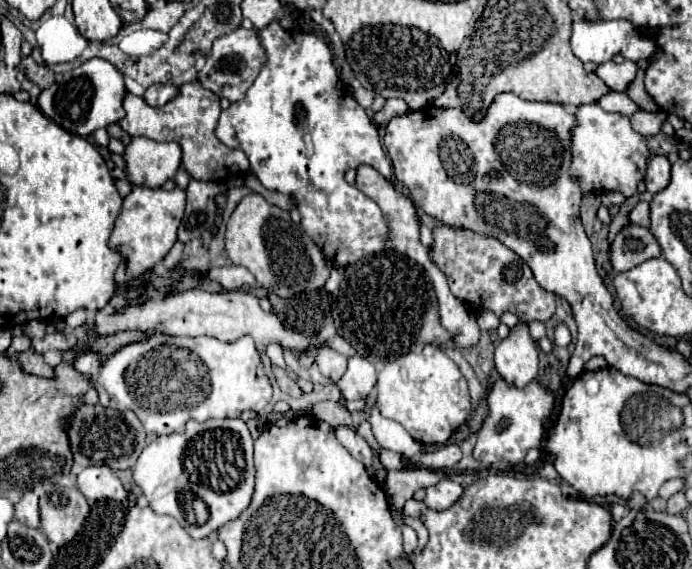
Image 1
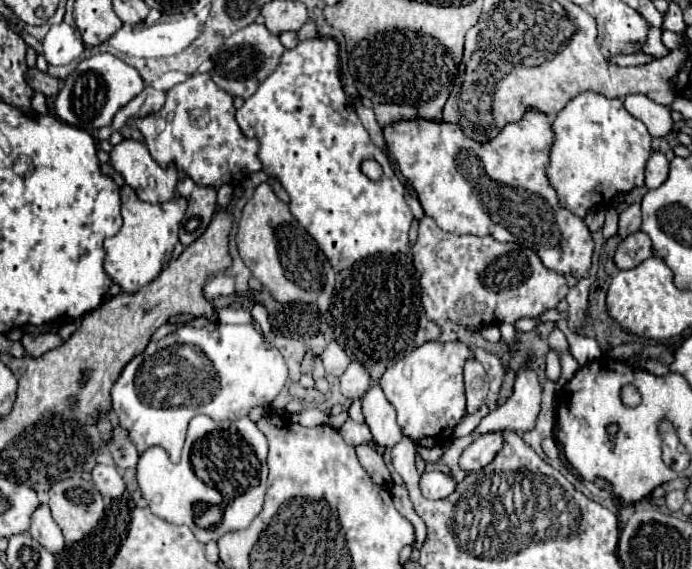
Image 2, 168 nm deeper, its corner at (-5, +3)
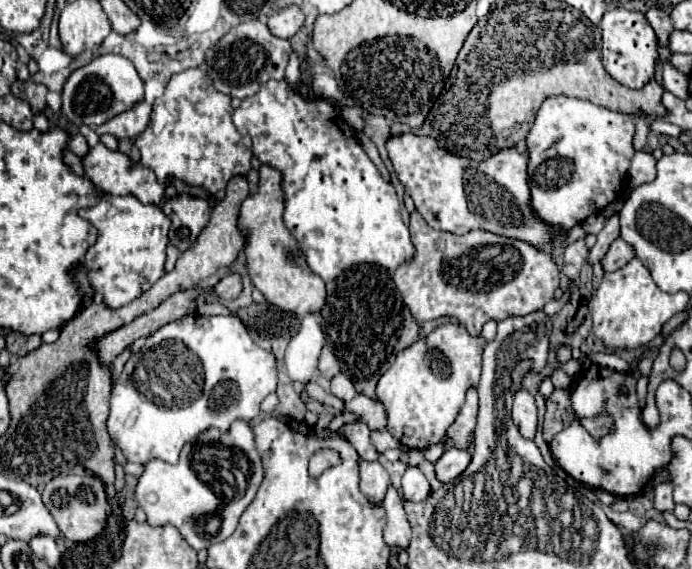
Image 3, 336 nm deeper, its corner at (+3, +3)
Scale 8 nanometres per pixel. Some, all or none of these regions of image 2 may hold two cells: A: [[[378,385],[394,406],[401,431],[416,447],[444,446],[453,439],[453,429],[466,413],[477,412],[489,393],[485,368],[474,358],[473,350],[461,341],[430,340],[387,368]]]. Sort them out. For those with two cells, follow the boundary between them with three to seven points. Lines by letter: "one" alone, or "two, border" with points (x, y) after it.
A: two, border (472, 356), (469, 356), (462, 366), (466, 412)

